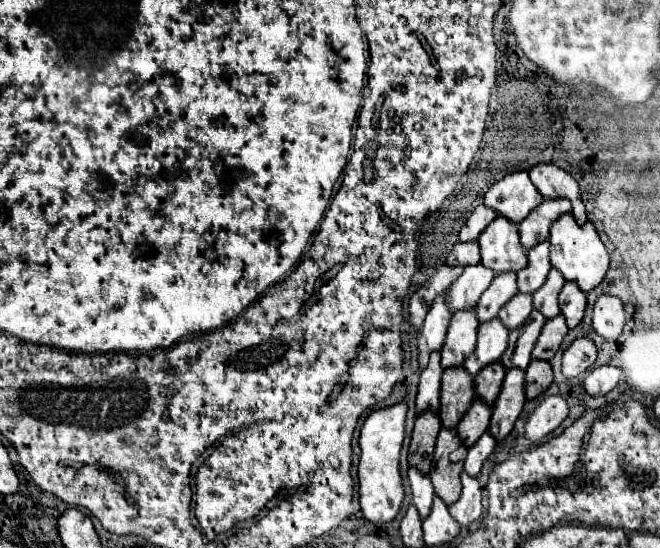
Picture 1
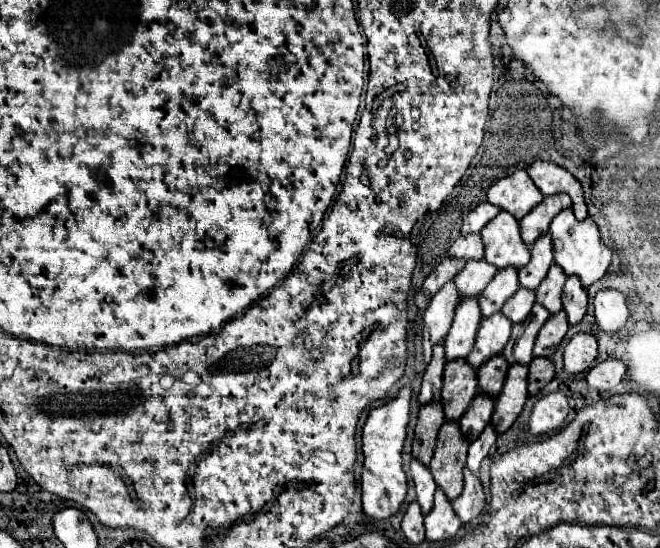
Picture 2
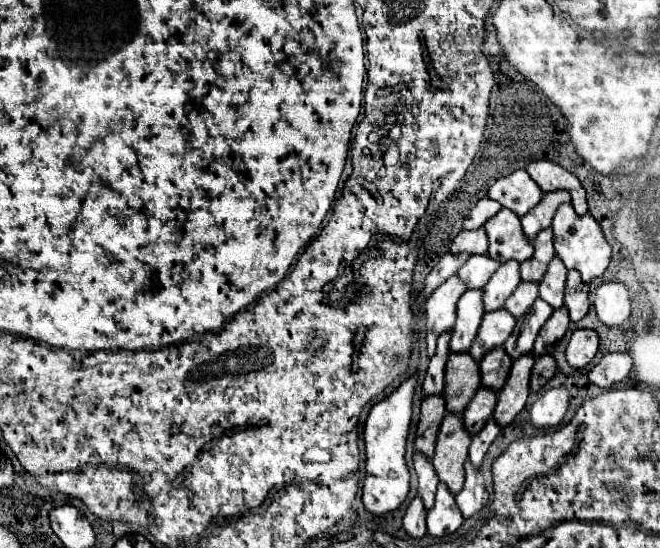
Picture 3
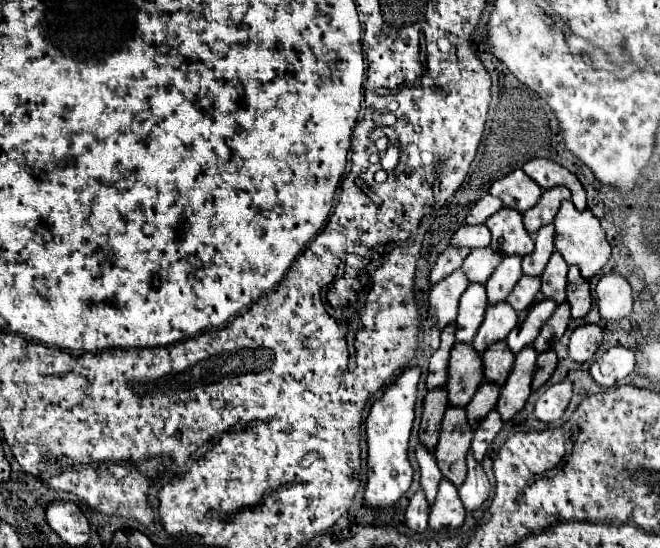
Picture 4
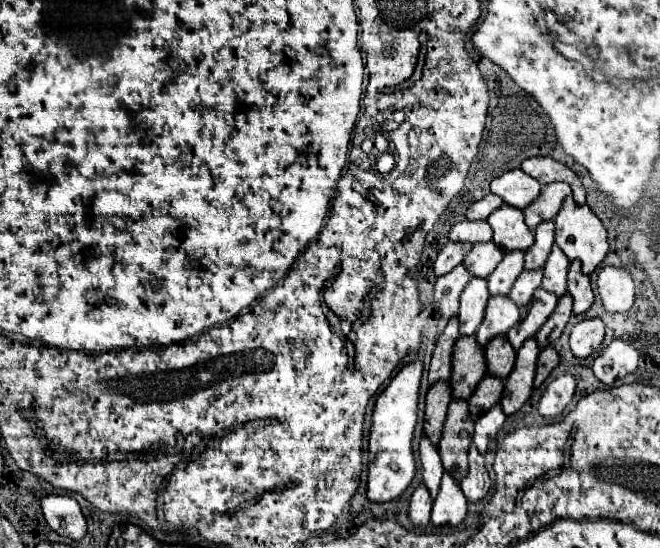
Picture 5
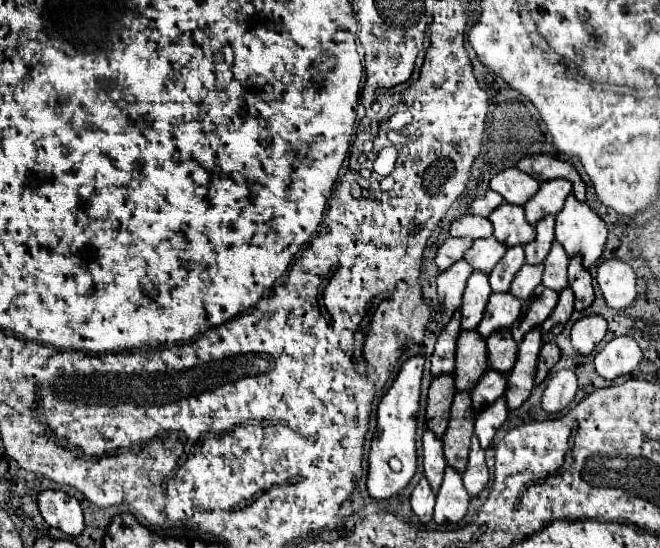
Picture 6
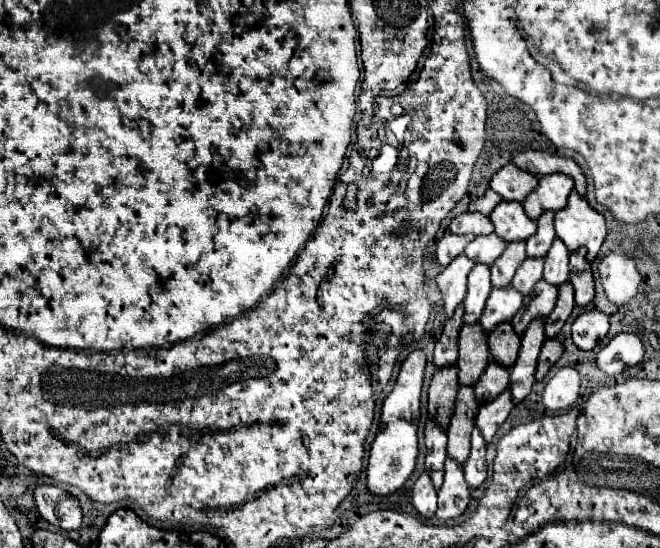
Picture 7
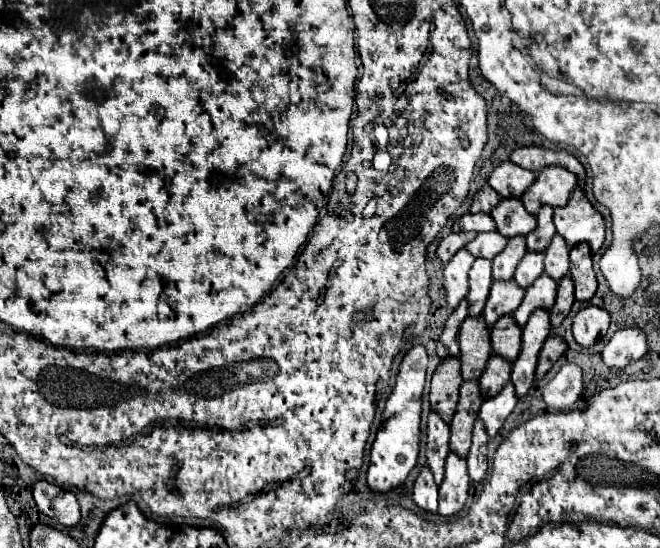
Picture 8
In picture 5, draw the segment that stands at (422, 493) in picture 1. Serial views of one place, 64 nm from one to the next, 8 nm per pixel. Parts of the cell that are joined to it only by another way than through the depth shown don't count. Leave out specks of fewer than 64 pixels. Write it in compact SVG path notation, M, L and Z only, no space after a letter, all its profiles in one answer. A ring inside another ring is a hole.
M422 438L418 452L420 452L420 462L422 462L422 482L428 488L430 496L434 498L438 494L440 478L444 474L438 450L436 450L436 446L432 446L432 442L428 438Z

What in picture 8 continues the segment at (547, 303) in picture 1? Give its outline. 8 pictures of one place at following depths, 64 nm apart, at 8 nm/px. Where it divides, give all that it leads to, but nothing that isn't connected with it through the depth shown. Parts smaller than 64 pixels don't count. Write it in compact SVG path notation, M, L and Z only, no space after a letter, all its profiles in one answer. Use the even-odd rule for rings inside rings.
M558 234L552 238L550 246L548 246L546 252L544 252L544 272L546 272L552 280L556 280L556 282L560 282L560 280L568 274L568 270L570 270L568 252L570 252L570 246L568 246L566 240L564 240L562 236L558 236Z

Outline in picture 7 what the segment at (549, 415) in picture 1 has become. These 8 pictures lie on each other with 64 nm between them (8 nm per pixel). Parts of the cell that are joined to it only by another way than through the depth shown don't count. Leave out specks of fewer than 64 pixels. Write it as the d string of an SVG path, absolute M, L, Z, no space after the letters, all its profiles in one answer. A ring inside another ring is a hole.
M566 366L566 368L560 368L548 380L542 394L542 402L546 410L566 410L576 402L578 390L580 390L580 376L574 368Z

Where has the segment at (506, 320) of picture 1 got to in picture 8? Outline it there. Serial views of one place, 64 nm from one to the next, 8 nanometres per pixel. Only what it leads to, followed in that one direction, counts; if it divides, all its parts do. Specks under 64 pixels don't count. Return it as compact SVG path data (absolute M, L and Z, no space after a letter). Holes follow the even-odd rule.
M526 252L526 256L522 258L522 262L518 264L516 268L516 274L514 274L514 282L520 286L520 288L528 288L532 286L532 282L536 278L540 278L540 274L544 272L544 256L538 252Z

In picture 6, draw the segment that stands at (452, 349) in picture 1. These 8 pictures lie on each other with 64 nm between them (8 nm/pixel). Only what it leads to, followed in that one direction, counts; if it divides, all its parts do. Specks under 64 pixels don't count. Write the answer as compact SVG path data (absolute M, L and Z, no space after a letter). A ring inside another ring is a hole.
M472 272L462 296L462 330L476 330L484 316L490 294L492 290L488 284L488 276L482 272Z

